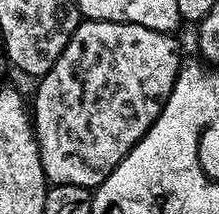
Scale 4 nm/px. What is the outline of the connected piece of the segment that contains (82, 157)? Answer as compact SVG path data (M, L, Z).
M85 19L78 23L71 41L63 49L61 56L51 65L51 69L43 76L35 87L35 94L31 99L31 118L37 137L37 148L41 154L41 164L46 180L53 185L79 185L90 189L97 188L104 183L106 177L127 158L130 151L142 142L147 129L152 127L156 119L161 117L161 106L169 101L169 95L177 86L177 72L182 70L183 58L172 34L165 34L155 29L147 29L143 25L134 23L112 23L106 19Z

